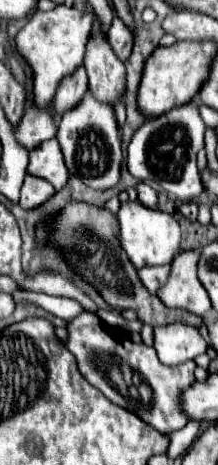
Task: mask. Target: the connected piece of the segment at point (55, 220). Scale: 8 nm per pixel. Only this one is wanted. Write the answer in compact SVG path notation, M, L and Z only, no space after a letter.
M68 201L58 213L40 219L40 223L36 225L36 241L54 245L60 251L60 255L66 259L66 263L74 271L78 271L78 275L86 283L90 283L112 309L116 311L132 309L136 311L140 321L152 327L162 327L172 323L186 323L186 325L200 327L202 317L188 313L184 309L166 307L156 295L152 295L142 285L138 277L138 269L130 263L126 251L122 249L118 233L120 233L118 217L110 213L106 207L98 207L86 201Z

